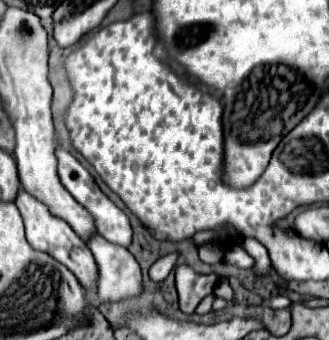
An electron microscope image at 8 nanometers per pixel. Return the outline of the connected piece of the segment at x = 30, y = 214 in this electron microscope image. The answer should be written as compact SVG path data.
M20 188L18 192L18 198L16 198L16 206L22 214L22 220L24 220L24 228L26 228L26 240L28 244L34 248L34 250L42 250L42 252L48 252L52 258L56 258L60 264L64 264L80 282L80 286L84 288L84 294L86 298L90 300L92 298L92 292L94 292L94 286L98 282L98 266L96 266L96 260L88 248L88 244L60 218L48 214L48 208L42 204L42 202L36 202L36 198L32 198L28 192L24 192Z

